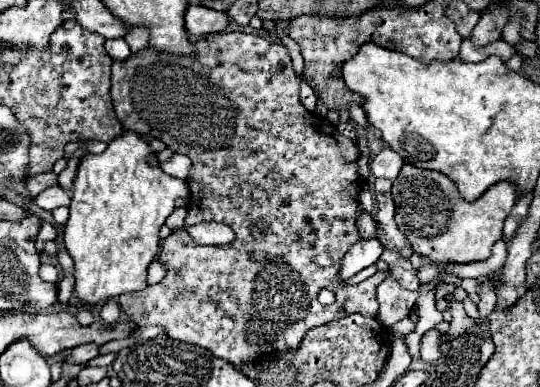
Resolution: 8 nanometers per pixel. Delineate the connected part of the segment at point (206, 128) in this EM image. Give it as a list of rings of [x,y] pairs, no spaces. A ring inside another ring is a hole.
[[[230,32],[230,34],[212,34],[206,38],[200,38],[194,42],[196,54],[194,56],[174,56],[166,52],[156,52],[156,50],[140,50],[138,54],[130,56],[124,62],[114,62],[112,64],[112,100],[114,100],[114,110],[118,120],[126,130],[140,132],[154,136],[162,140],[170,150],[186,154],[192,160],[192,168],[188,172],[188,186],[190,186],[190,204],[188,204],[188,216],[186,216],[186,228],[192,224],[200,222],[222,222],[228,224],[236,238],[230,244],[224,246],[200,246],[196,244],[188,230],[174,230],[162,244],[160,260],[168,268],[168,274],[160,284],[148,286],[140,292],[126,292],[118,298],[122,310],[128,314],[128,318],[136,326],[160,326],[164,328],[166,336],[180,340],[180,342],[190,342],[196,346],[204,346],[210,350],[214,356],[228,360],[232,366],[242,368],[244,364],[250,364],[252,360],[258,360],[260,356],[266,356],[268,352],[286,352],[286,350],[296,350],[300,346],[300,340],[308,330],[314,326],[328,324],[332,320],[350,316],[350,314],[362,314],[362,316],[376,316],[378,314],[378,302],[376,302],[376,288],[378,284],[388,276],[388,272],[378,272],[378,276],[372,276],[364,280],[362,284],[346,284],[338,276],[338,262],[342,260],[344,252],[348,246],[352,246],[360,236],[356,230],[356,214],[358,214],[358,194],[360,194],[360,184],[358,184],[358,158],[360,152],[354,144],[354,140],[340,136],[336,128],[324,118],[316,118],[312,112],[304,108],[304,104],[298,98],[298,90],[302,80],[296,76],[292,68],[292,60],[288,50],[282,44],[272,44],[258,34],[246,34],[246,32]],[[322,288],[328,288],[334,292],[336,300],[330,306],[324,306],[318,302],[318,292]]]

